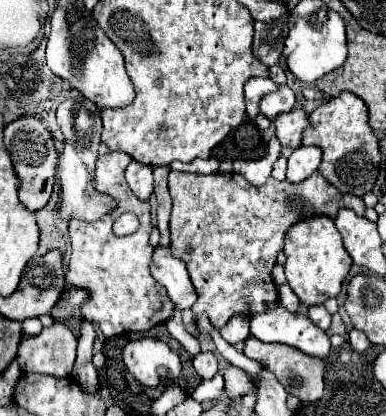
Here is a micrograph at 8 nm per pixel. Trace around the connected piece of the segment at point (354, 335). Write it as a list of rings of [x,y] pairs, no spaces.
[[[352,329],[352,331],[348,333],[348,343],[350,343],[358,353],[362,353],[362,351],[366,351],[366,349],[370,347],[368,337],[366,337],[362,331],[358,331],[358,329]]]

